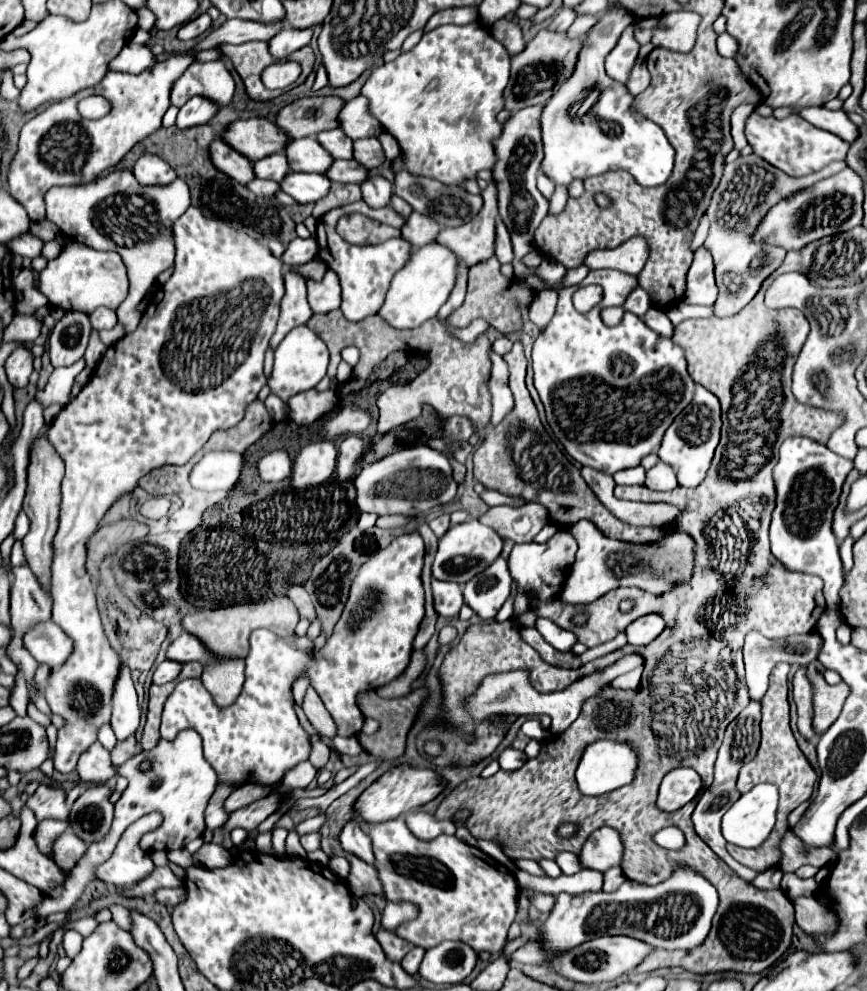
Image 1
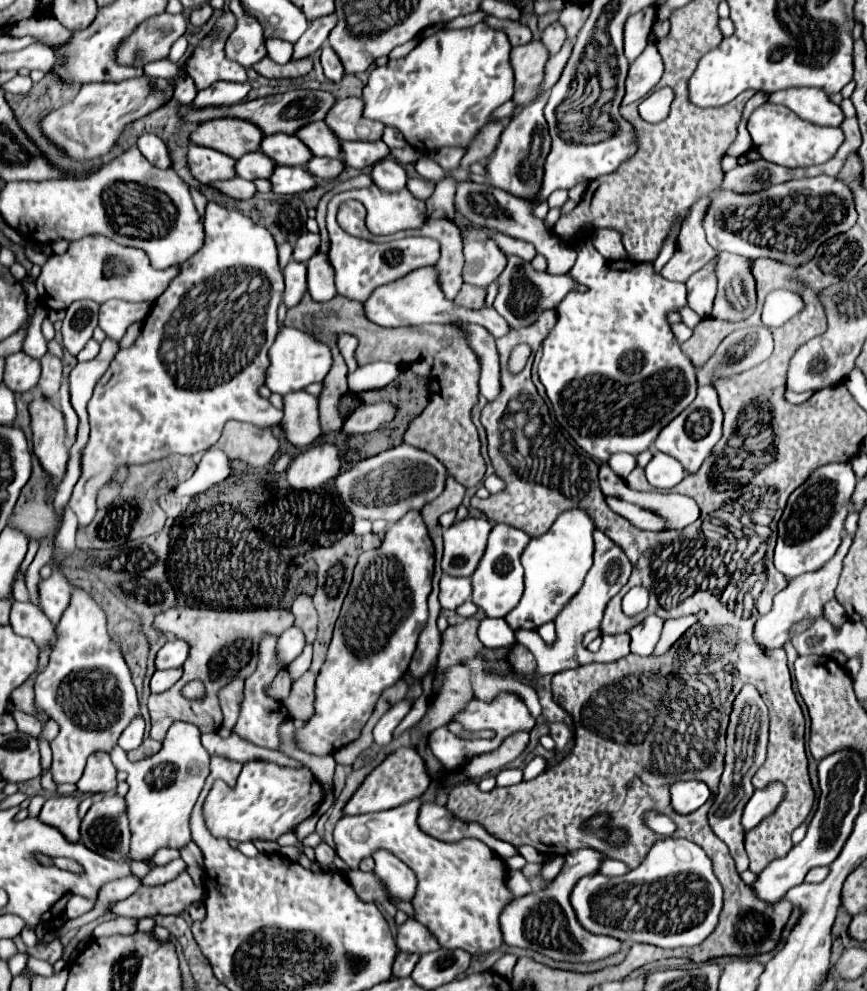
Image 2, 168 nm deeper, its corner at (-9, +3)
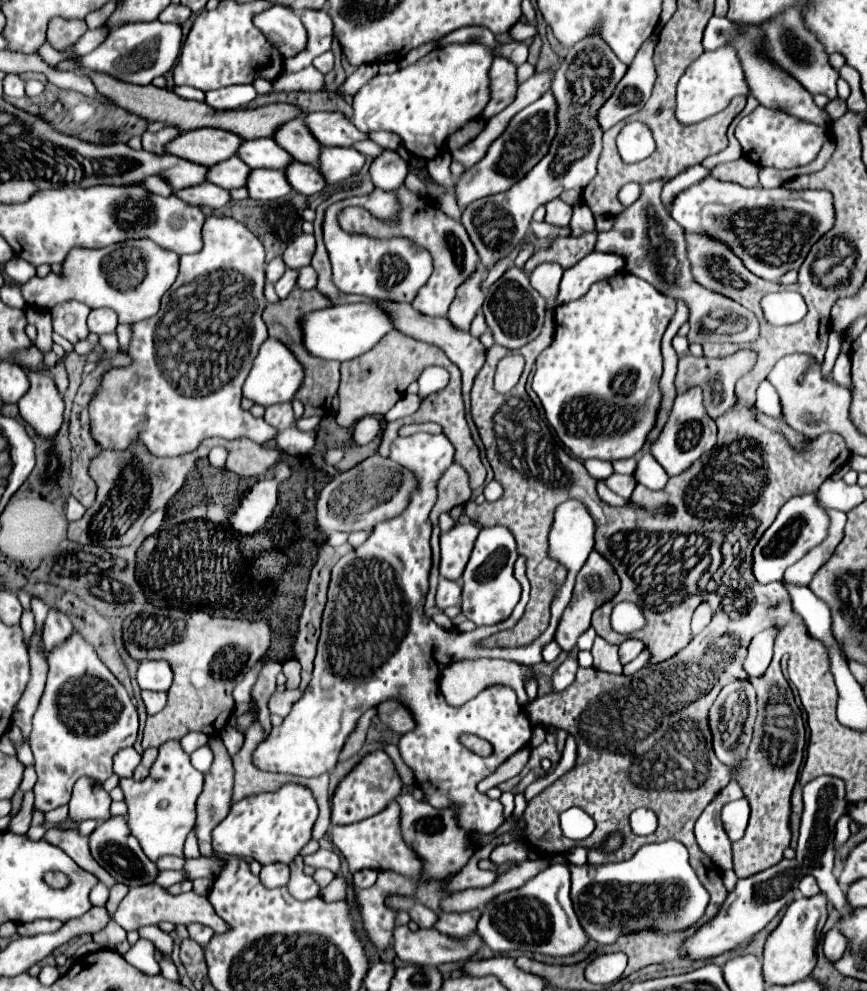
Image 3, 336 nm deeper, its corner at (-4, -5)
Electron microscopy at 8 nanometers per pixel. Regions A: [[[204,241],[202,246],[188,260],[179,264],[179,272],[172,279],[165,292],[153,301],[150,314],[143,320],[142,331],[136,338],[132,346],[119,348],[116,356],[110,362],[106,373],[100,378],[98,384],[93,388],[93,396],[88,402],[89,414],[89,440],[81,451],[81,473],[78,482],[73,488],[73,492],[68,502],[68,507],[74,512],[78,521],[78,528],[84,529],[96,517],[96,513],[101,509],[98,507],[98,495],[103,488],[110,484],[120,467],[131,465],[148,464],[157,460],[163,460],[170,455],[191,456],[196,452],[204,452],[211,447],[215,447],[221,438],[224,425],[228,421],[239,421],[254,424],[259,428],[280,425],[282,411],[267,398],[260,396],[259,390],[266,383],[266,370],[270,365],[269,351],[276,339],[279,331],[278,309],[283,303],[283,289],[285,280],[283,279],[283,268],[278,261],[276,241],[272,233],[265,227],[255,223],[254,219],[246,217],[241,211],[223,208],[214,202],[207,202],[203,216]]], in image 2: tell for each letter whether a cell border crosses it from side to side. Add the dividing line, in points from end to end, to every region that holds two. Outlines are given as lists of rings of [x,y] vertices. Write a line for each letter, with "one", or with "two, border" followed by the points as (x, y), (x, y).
A: one

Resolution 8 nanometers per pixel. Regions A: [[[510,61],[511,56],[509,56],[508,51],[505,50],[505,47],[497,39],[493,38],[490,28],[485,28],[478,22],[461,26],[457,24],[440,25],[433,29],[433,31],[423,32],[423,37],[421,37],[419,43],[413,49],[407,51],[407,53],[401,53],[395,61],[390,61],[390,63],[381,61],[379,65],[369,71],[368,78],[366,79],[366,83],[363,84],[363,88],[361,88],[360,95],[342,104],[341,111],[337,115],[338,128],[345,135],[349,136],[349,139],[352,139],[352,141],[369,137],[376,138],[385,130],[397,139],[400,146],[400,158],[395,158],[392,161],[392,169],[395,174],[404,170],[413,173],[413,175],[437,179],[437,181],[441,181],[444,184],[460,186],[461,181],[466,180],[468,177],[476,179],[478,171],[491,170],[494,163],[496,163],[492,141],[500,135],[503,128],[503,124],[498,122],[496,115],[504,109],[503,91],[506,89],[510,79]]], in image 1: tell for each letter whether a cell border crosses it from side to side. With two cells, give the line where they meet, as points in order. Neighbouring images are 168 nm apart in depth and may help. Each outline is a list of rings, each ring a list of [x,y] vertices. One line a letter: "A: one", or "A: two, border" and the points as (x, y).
A: two, border (360, 94), (365, 98), (368, 112), (384, 129)

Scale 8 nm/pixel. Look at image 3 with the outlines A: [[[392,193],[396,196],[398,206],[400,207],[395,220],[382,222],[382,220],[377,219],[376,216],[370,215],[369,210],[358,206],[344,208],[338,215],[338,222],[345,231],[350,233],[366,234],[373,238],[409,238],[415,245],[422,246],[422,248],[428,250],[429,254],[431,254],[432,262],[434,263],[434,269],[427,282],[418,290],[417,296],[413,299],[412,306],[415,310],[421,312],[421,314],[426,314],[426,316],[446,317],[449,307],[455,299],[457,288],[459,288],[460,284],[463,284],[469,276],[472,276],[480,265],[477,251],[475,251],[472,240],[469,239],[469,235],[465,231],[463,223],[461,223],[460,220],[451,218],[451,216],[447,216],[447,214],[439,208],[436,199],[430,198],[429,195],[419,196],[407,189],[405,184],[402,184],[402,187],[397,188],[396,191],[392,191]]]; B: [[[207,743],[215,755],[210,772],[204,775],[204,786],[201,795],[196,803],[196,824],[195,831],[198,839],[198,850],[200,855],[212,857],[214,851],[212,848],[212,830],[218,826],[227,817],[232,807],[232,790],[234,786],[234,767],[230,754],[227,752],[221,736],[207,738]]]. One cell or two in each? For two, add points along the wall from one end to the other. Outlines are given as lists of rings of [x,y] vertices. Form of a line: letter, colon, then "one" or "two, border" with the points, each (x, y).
A: one
B: one

